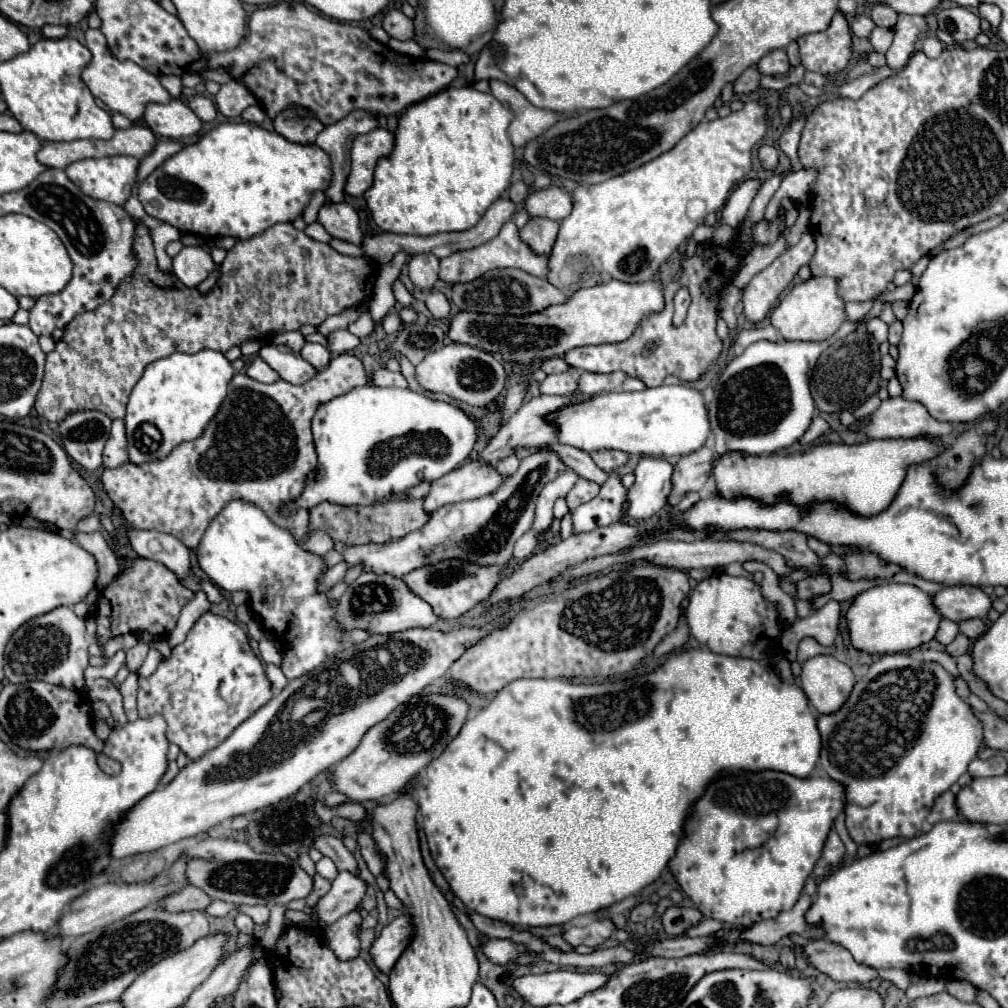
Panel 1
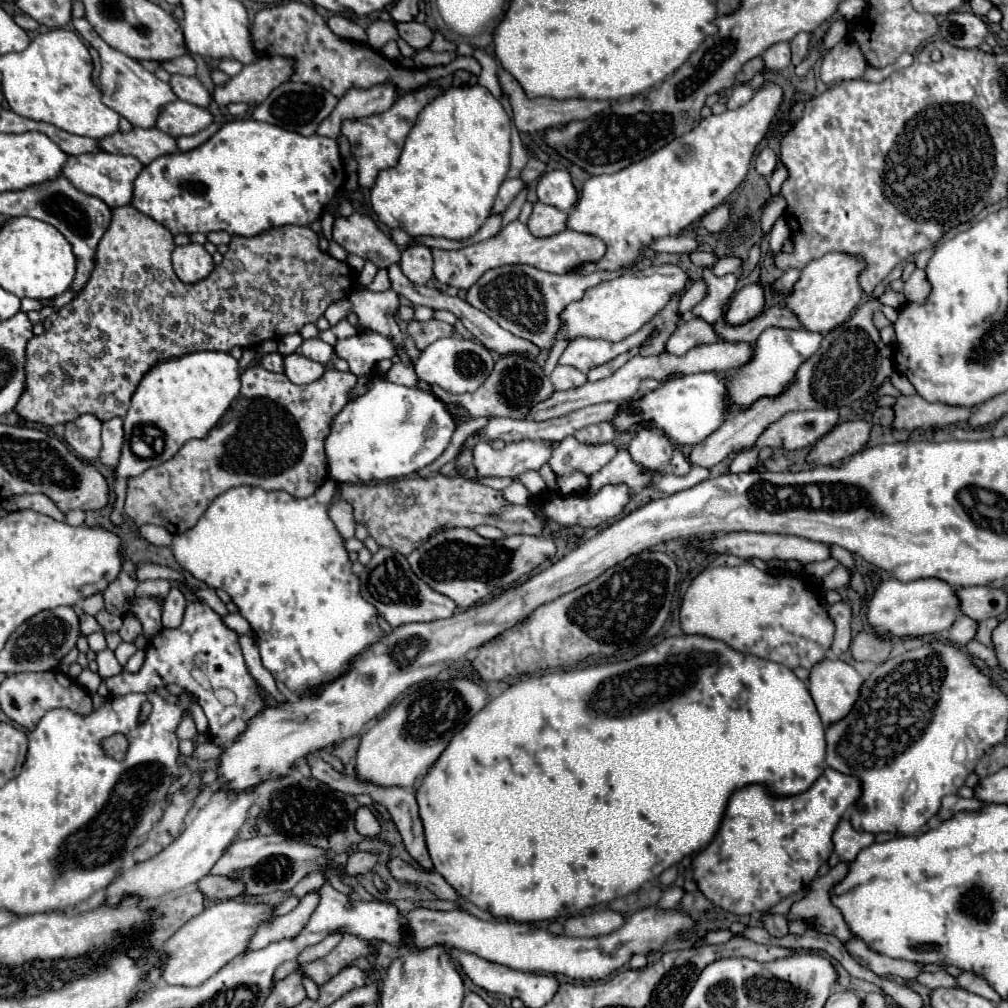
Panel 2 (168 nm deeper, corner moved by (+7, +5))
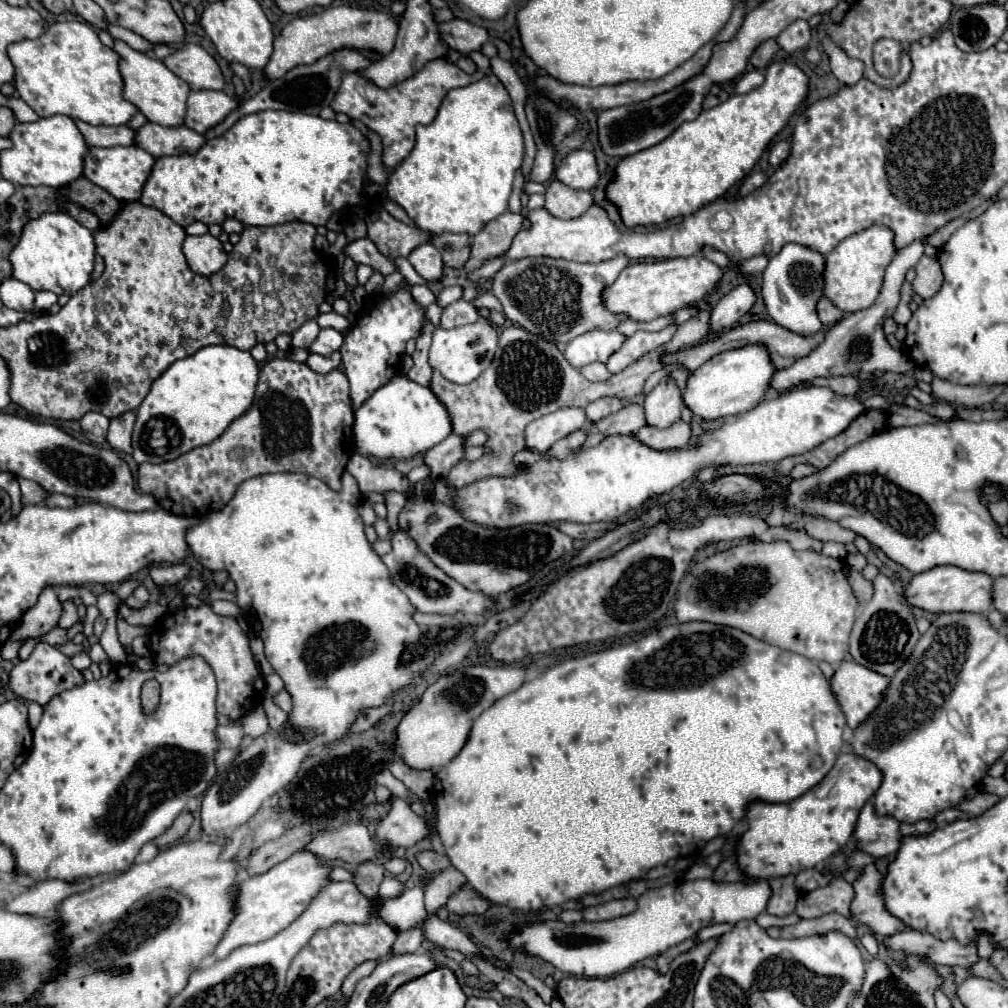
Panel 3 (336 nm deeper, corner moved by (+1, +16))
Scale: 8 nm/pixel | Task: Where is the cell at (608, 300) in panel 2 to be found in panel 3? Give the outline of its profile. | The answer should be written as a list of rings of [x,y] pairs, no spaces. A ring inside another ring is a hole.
[[[703,254],[659,262],[633,262],[619,274],[615,284],[603,292],[603,296],[611,312],[627,314],[631,320],[649,322],[659,316],[669,316],[683,306],[695,306],[719,286],[721,278],[723,270]]]

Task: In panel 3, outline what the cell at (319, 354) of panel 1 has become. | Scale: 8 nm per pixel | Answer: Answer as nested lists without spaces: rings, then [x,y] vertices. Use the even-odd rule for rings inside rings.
[[[325,328],[319,332],[317,340],[309,346],[309,352],[315,352],[315,354],[321,354],[321,356],[329,356],[333,352],[337,352],[343,344],[343,334],[333,330],[333,328]]]

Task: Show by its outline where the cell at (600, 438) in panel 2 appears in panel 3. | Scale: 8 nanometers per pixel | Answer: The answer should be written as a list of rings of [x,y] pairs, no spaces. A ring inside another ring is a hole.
[[[603,396],[603,398],[595,400],[595,402],[591,402],[585,408],[585,412],[587,412],[587,418],[591,422],[597,422],[597,420],[601,420],[601,418],[617,412],[619,408],[623,408],[623,400],[619,400],[617,396]]]

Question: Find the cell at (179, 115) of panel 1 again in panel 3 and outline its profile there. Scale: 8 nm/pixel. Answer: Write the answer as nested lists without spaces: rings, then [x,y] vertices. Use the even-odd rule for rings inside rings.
[[[217,90],[191,92],[187,100],[185,126],[203,134],[215,124],[221,124],[237,106],[239,106],[237,100],[229,98],[225,92]]]

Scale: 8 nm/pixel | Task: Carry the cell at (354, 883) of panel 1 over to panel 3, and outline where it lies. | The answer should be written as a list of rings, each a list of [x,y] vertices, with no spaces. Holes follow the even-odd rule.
[[[395,798],[391,812],[377,824],[375,836],[393,848],[409,848],[421,842],[429,830],[429,822],[423,816],[415,814],[405,800]]]

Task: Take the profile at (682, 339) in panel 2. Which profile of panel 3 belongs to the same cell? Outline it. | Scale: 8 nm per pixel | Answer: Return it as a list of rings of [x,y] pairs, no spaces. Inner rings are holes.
[[[669,324],[669,326],[663,328],[661,332],[643,332],[643,330],[635,332],[635,334],[629,336],[629,338],[623,342],[623,346],[609,358],[607,368],[609,368],[613,374],[621,372],[621,370],[627,368],[631,362],[639,360],[643,354],[647,354],[647,352],[655,350],[657,346],[665,344],[667,340],[671,340],[671,336],[675,334],[675,328],[677,328],[675,324]]]

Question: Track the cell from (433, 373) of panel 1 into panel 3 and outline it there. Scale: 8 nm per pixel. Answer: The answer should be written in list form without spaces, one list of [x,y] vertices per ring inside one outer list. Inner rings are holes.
[[[483,316],[475,324],[457,326],[451,330],[437,328],[433,332],[433,344],[429,350],[429,362],[435,370],[439,370],[449,382],[469,384],[479,378],[479,374],[491,364],[497,348],[497,328]]]

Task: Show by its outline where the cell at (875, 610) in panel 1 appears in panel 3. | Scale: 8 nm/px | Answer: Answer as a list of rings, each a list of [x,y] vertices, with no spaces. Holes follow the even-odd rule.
[[[937,566],[923,574],[913,576],[907,586],[907,600],[911,606],[923,608],[927,612],[979,612],[987,614],[993,606],[993,578],[985,572],[969,572],[959,566]]]

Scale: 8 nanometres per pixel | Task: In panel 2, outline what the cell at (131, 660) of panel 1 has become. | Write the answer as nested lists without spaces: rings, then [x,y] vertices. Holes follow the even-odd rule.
[[[125,615],[123,617],[123,627],[119,629],[119,635],[125,643],[135,643],[135,639],[141,635],[141,623],[135,617]]]

